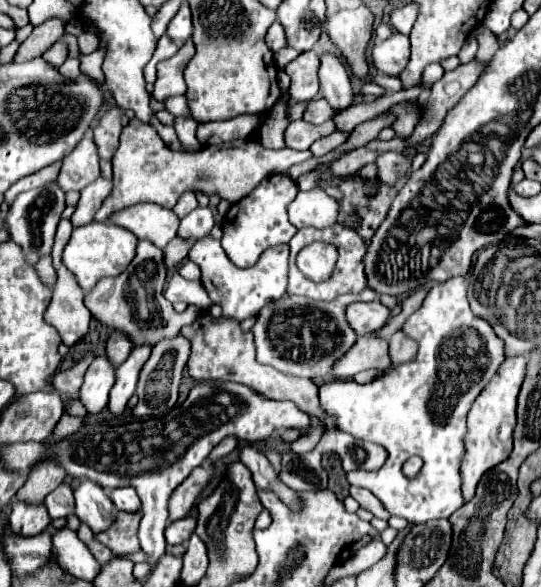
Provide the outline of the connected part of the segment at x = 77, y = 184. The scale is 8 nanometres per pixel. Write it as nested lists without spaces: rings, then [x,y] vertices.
[[[89,131],[83,141],[69,153],[69,157],[63,159],[61,173],[57,177],[57,183],[63,191],[81,191],[91,181],[95,181],[99,175],[99,155],[93,141],[93,133]]]

